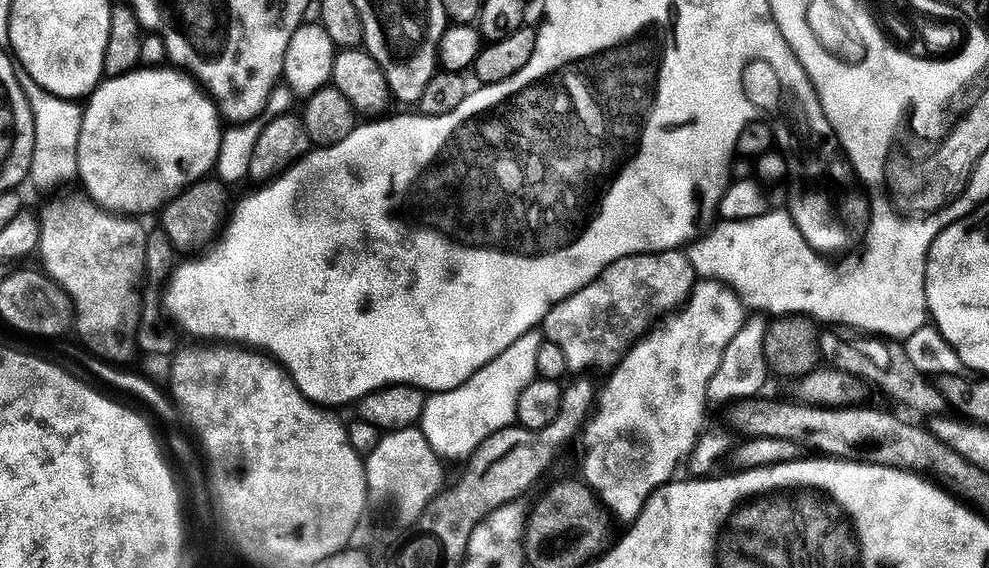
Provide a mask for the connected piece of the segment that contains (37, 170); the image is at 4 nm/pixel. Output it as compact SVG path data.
M17 71L18 86L30 102L30 114L34 118L34 150L30 158L30 184L36 188L60 188L77 179L78 134L82 130L83 107L75 99L50 94L30 74Z

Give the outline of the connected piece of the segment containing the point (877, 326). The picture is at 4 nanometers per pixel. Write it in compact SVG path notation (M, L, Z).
M776 210L758 218L721 219L712 227L716 226L705 236L704 233L697 235L687 245L688 261L694 266L697 277L719 280L731 288L745 309L771 314L803 314L817 322L829 320L832 326L849 324L852 328L877 332L880 336L900 338L905 335L906 290L901 284L874 286L872 280L858 278L852 270L839 276L824 261L827 259L810 247L796 227L780 228L780 216Z

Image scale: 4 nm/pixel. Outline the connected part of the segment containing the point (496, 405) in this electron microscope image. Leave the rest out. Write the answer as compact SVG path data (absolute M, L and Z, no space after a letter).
M536 330L522 334L522 338L506 346L498 358L470 374L466 382L450 390L431 393L425 399L418 426L440 457L448 462L463 461L476 451L482 441L490 438L490 434L509 427L516 420L516 407L522 390L526 390L531 380L537 379L536 363L541 339L541 333Z

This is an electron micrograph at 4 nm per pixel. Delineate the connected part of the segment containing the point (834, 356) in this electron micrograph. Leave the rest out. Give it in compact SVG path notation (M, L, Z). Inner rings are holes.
M827 330L821 331L820 333L820 355L831 367L841 368L844 372L849 372L853 378L859 378L860 376L864 380L873 380L878 387L882 388L888 395L893 396L900 404L905 404L908 408L913 408L916 412L921 412L924 418L929 416L934 416L943 413L946 408L946 401L944 395L939 392L936 388L935 383L931 379L926 378L926 376L916 370L914 366L910 364L910 359L904 356L903 347L896 346L896 349L892 352L892 361L887 364L884 360L879 360L876 356L871 356L868 352L863 352L856 344L847 344L842 337L839 336L839 331L828 330L832 332L827 332Z

